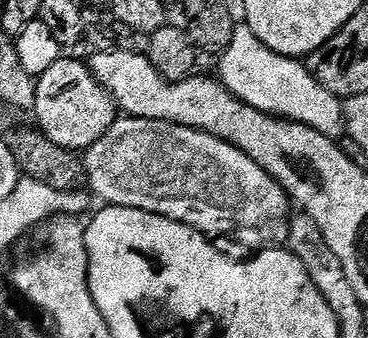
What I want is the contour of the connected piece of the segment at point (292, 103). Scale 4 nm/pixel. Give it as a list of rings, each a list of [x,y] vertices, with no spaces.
[[[237,25],[235,32],[231,36],[231,44],[227,44],[227,48],[221,51],[219,61],[221,61],[219,81],[236,98],[243,100],[246,106],[255,108],[264,114],[274,114],[277,118],[287,118],[290,122],[302,122],[304,126],[315,128],[332,139],[336,139],[342,133],[342,99],[337,98],[331,92],[327,92],[327,88],[323,88],[323,84],[319,84],[319,80],[315,80],[315,76],[311,73],[304,61],[296,58],[288,58],[271,48],[267,48],[267,44],[263,44],[259,40],[259,36],[255,36],[255,32],[251,32],[249,25]]]

